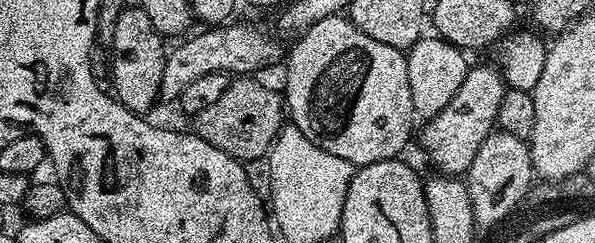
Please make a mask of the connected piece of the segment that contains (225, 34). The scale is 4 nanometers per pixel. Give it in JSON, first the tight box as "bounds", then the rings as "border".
{"bounds":[159,22,284,101],"border":[[[227,22],[221,26],[210,26],[206,32],[198,32],[195,36],[187,35],[183,44],[171,47],[166,53],[164,62],[164,78],[160,78],[159,97],[164,101],[177,101],[185,88],[196,78],[204,78],[209,72],[225,72],[227,74],[258,74],[261,68],[283,59],[284,48],[278,45],[279,37],[273,31],[265,32],[254,24],[234,24]]]}

